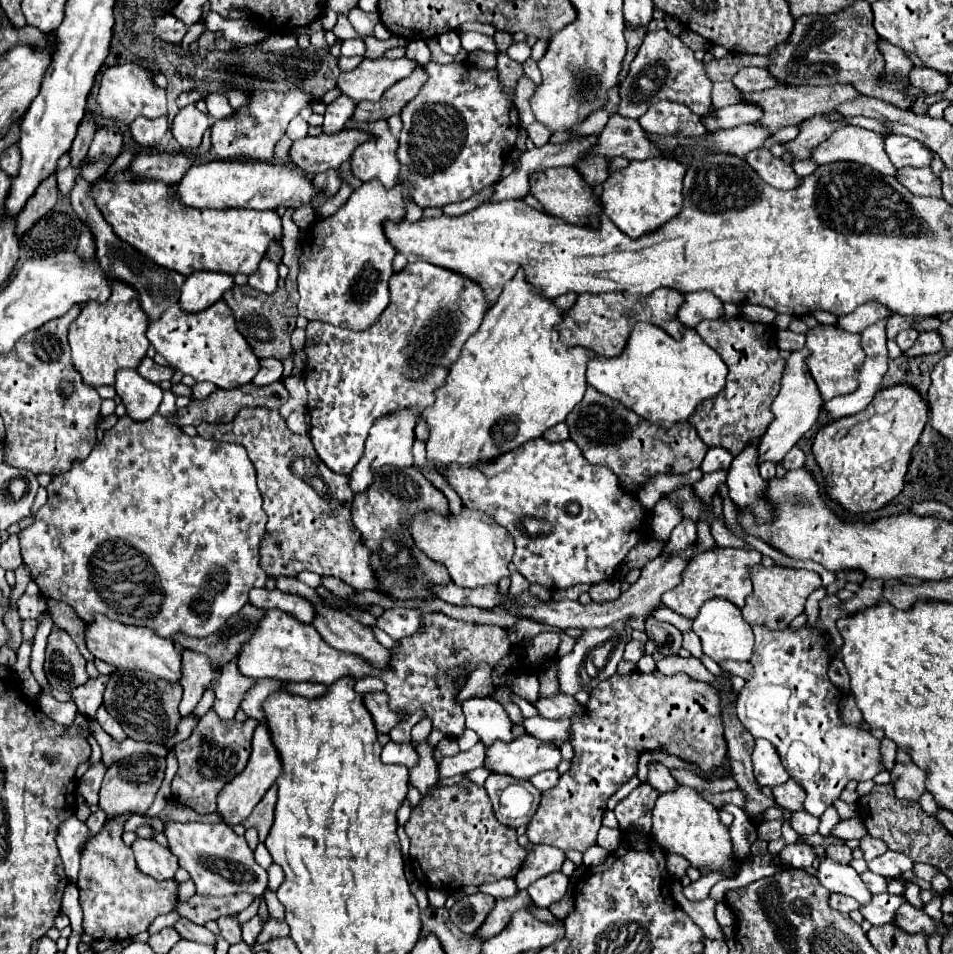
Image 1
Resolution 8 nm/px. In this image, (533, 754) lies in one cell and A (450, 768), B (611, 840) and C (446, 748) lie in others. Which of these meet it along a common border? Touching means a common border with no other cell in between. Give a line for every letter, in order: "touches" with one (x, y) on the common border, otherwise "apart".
A: touches (485, 757)
B: apart
C: apart

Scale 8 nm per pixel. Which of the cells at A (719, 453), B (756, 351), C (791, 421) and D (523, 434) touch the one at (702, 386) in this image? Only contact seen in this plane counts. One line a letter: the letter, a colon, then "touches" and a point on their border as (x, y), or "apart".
A: apart
B: touches (725, 364)
C: apart
D: touches (586, 372)

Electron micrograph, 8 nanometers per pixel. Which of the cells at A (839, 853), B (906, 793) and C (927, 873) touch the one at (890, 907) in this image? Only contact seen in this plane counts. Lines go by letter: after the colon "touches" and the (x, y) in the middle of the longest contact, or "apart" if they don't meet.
A: apart
B: apart
C: apart

